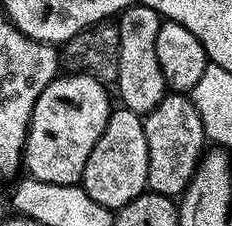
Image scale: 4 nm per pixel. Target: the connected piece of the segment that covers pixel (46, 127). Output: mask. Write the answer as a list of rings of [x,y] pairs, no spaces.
[[[59,74],[44,86],[44,94],[36,98],[36,106],[32,110],[26,135],[24,168],[40,182],[79,183],[84,166],[88,166],[88,154],[92,154],[92,146],[100,142],[112,111],[107,85],[101,80],[95,76],[66,75],[70,76]]]

